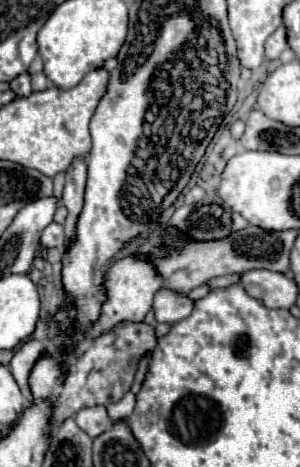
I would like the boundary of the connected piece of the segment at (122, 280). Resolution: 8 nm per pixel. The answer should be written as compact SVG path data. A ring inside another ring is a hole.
M137 254L123 256L113 262L113 266L105 274L107 302L101 308L101 318L97 324L85 330L89 338L95 338L103 332L109 332L117 322L141 322L145 314L153 306L153 296L161 290L163 282L157 278L157 270L153 270L153 262L145 262L145 258L137 258Z

